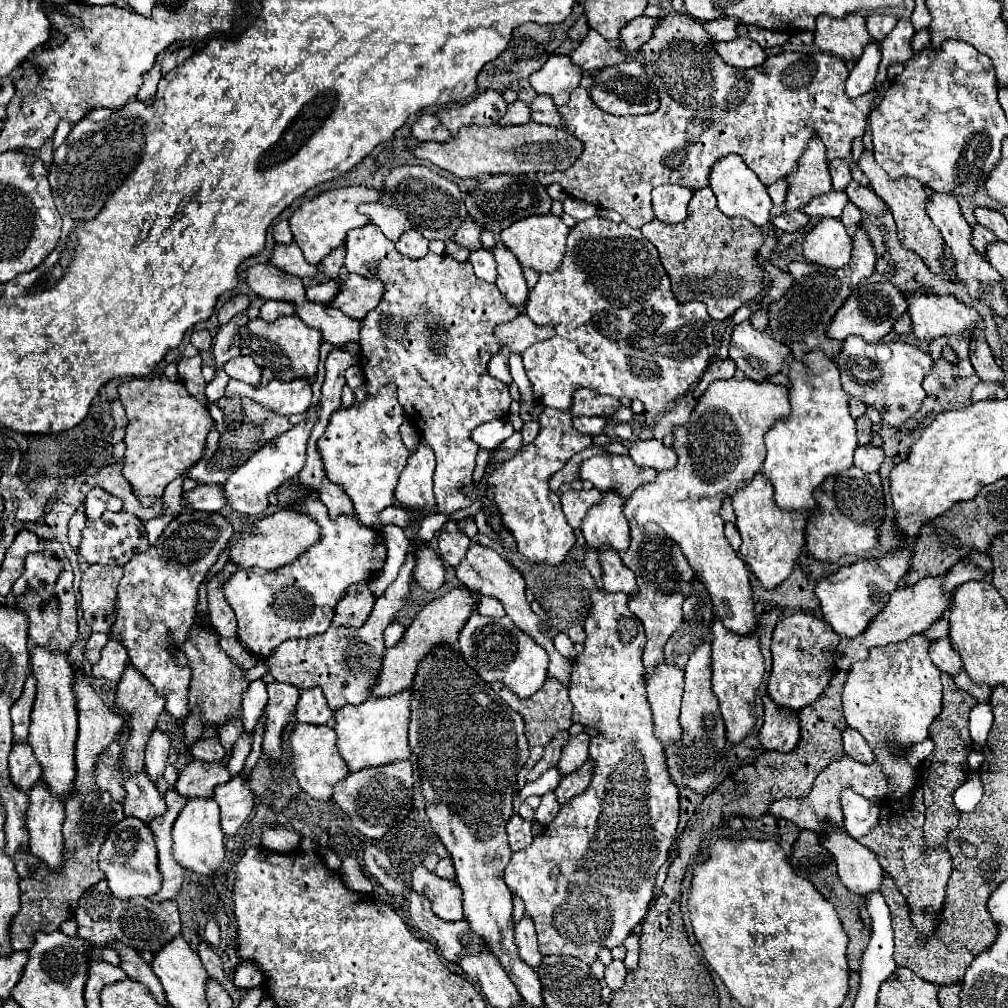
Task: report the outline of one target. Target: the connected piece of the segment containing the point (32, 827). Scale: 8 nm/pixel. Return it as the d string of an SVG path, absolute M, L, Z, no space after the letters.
M36 783L30 791L26 827L30 831L30 851L50 869L64 865L64 803L56 801L44 783Z

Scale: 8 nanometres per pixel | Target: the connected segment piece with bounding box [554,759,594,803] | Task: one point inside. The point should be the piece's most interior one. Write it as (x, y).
(576, 782)

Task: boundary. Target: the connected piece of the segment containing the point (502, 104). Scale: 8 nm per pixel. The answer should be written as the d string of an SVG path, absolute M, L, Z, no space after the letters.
M478 89L468 101L460 103L458 109L444 109L440 113L440 123L456 137L460 127L464 125L494 125L506 113L508 103L502 93L492 89Z

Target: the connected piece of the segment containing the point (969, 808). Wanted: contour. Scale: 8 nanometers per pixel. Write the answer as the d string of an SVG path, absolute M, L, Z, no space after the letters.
M978 772L970 774L966 779L966 783L962 783L956 791L954 791L954 805L960 813L972 813L976 809L976 805L980 803L983 795L983 785L980 783L980 775Z

